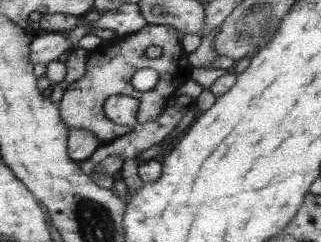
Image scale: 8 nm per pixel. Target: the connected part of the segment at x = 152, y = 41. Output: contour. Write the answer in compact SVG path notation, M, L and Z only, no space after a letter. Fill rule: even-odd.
M145 25L139 29L135 35L129 37L115 37L109 39L109 45L95 47L89 51L87 61L85 61L85 75L79 81L73 81L67 85L63 97L59 99L59 109L61 109L61 119L65 121L67 127L77 127L77 129L91 129L99 143L111 143L117 137L129 133L133 127L127 125L115 125L111 119L105 117L103 111L103 101L111 95L129 95L139 101L137 109L137 123L145 123L155 119L161 111L165 111L167 101L173 97L173 91L189 79L191 65L187 61L187 53L181 49L181 43L177 41L175 27L169 25ZM157 45L163 49L163 53L155 59L145 55L145 49ZM137 69L155 69L159 73L159 81L151 91L135 91L129 83L133 73Z

